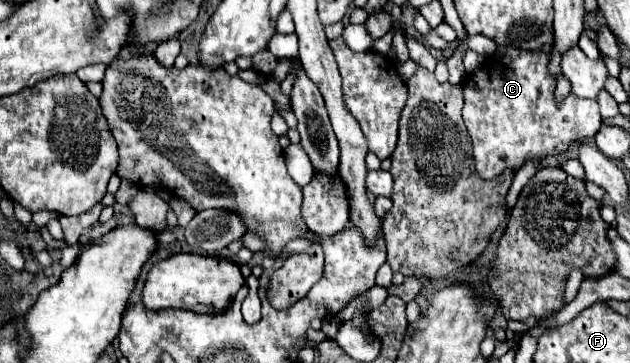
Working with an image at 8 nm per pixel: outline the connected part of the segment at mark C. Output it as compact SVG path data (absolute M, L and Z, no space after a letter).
M498 45L496 53L490 59L486 57L482 67L476 69L474 73L468 73L460 83L464 93L462 119L472 137L476 171L480 173L482 179L494 179L504 169L518 171L530 159L538 159L540 163L544 163L548 157L566 153L574 143L592 141L592 137L598 133L602 125L598 103L594 99L580 99L574 93L570 93L566 99L558 103L554 99L556 83L548 73L548 61L550 53L544 51L528 51L528 49L514 49L510 45L506 47Z

